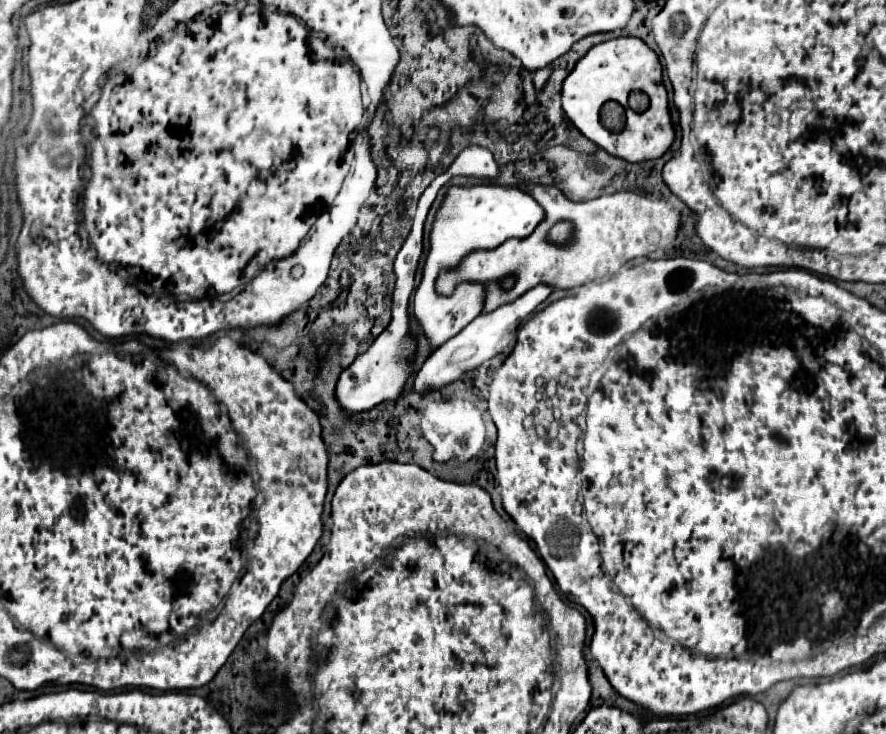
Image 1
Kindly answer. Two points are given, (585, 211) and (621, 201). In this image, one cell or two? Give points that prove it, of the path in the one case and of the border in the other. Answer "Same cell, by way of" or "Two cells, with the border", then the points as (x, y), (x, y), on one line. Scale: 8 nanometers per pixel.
Same cell, by way of (586, 210)

